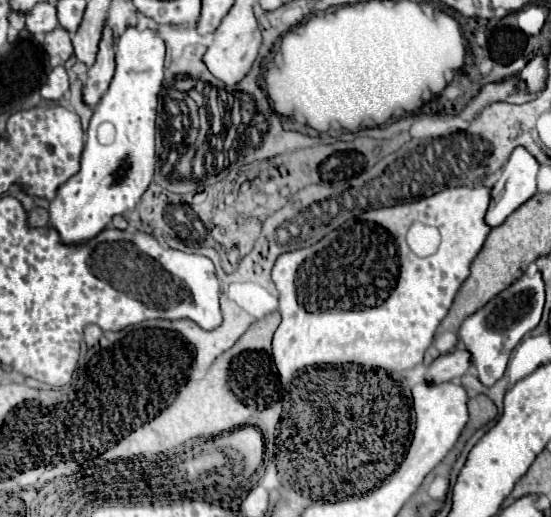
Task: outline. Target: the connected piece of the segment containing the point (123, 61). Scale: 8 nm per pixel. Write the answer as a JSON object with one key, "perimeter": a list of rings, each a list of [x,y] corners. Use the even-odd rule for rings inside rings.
{"perimeter":[[[126,29],[116,45],[116,73],[110,81],[110,87],[102,101],[96,105],[88,137],[82,153],[80,171],[70,177],[50,201],[50,227],[54,227],[64,243],[82,243],[96,237],[104,227],[110,227],[110,221],[116,213],[124,213],[142,199],[142,193],[152,183],[154,175],[154,137],[156,137],[156,105],[158,93],[164,79],[164,41],[156,35],[154,29],[138,31]]]}

